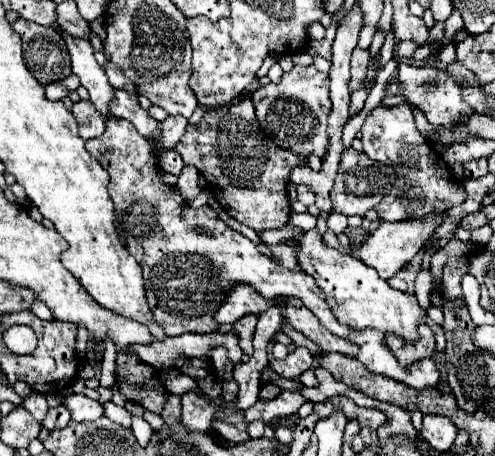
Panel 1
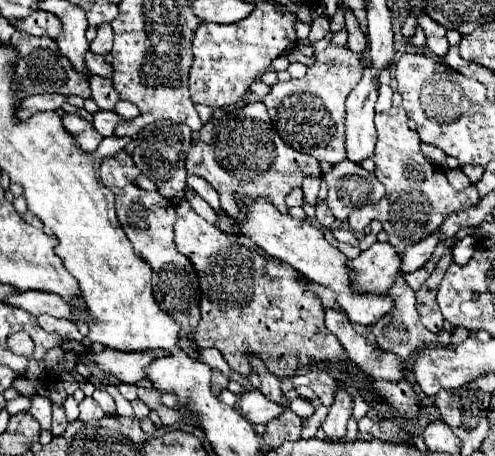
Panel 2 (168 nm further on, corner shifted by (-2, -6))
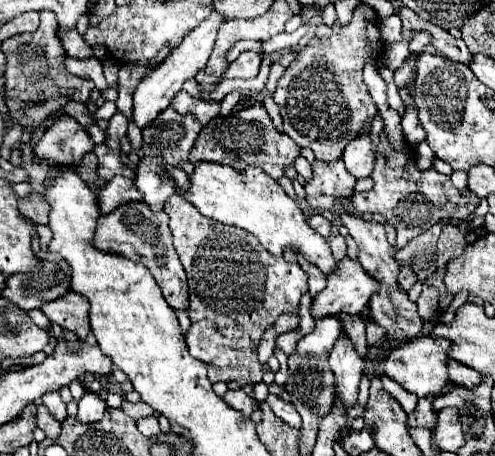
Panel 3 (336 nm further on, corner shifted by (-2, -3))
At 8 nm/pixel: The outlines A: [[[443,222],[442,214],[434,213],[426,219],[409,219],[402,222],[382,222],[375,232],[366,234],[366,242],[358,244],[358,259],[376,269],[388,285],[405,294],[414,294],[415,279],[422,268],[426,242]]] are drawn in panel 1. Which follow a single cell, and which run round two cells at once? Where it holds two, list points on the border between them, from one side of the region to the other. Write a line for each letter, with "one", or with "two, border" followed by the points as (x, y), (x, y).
A: two, border (425, 248), (423, 247), (387, 281)

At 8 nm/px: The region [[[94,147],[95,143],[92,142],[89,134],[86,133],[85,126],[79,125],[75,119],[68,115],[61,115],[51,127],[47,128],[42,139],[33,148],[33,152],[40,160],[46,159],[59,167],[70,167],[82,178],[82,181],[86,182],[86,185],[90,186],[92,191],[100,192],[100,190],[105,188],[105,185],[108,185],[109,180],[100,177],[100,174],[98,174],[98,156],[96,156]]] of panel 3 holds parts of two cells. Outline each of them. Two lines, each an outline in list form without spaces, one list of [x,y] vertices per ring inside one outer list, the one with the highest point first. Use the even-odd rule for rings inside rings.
[[[61,115],[54,121],[51,127],[47,128],[42,139],[40,139],[33,148],[33,152],[40,160],[46,159],[59,167],[67,166],[71,168],[78,165],[83,154],[89,153],[90,150],[94,150],[94,147],[95,143],[92,142],[89,134],[86,133],[85,126],[79,125],[75,119],[72,119],[72,117],[68,115]]]
[[[95,150],[83,154],[78,165],[71,167],[71,169],[82,178],[82,181],[86,182],[86,185],[90,186],[92,191],[100,192],[109,183],[108,179],[102,178],[98,174],[98,156],[96,156]]]

